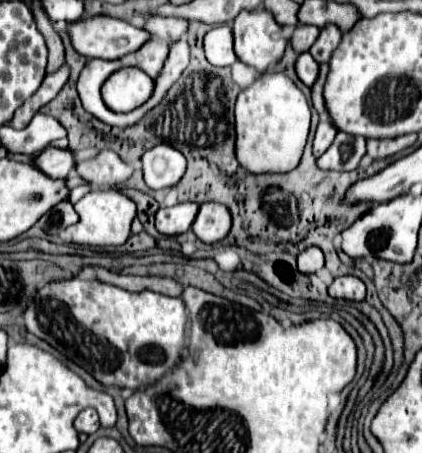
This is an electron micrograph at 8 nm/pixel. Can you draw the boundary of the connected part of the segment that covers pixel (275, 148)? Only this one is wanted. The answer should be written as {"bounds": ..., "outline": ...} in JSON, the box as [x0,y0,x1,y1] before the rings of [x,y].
{"bounds":[236,72,310,174],"outline":[[[264,72],[236,100],[236,156],[254,174],[288,172],[298,166],[310,130],[310,104],[282,72]]]}

